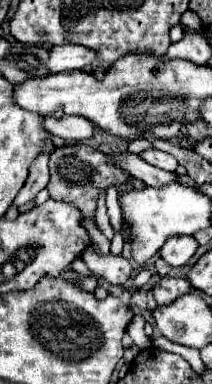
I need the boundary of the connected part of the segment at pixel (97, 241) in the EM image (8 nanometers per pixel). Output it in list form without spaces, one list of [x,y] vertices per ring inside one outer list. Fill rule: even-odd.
[[[71,142],[65,148],[57,148],[51,154],[49,172],[51,172],[51,180],[47,184],[47,190],[49,190],[51,198],[59,200],[59,202],[69,202],[83,214],[81,222],[83,222],[83,228],[87,230],[95,250],[99,254],[105,254],[107,244],[103,244],[103,234],[95,224],[97,198],[99,198],[101,190],[109,190],[111,186],[119,186],[119,184],[127,182],[131,178],[131,174],[127,170],[119,168],[117,164],[109,162],[107,154],[99,154],[99,150],[95,150],[95,148],[87,146],[87,144],[77,144],[77,142]]]

